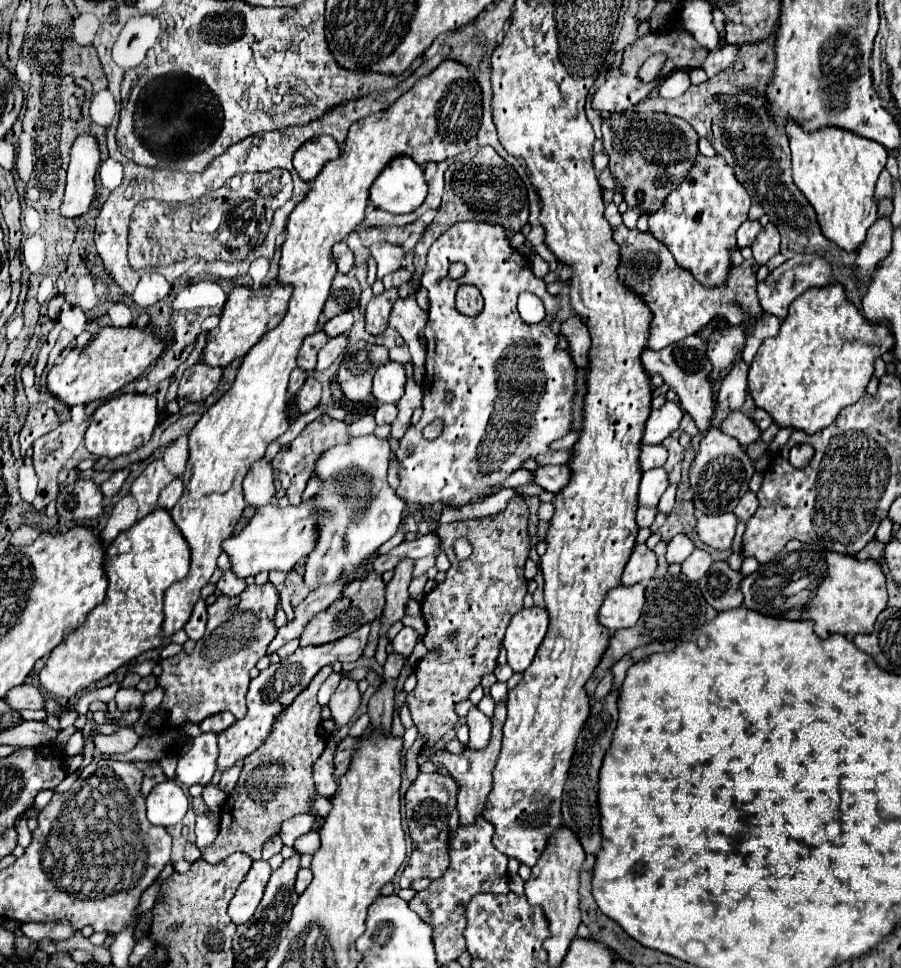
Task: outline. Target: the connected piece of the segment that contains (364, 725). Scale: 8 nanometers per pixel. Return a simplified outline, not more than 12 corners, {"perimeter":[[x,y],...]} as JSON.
{"perimeter":[[364,713],[353,723],[348,735],[361,736],[370,727],[370,715]]}

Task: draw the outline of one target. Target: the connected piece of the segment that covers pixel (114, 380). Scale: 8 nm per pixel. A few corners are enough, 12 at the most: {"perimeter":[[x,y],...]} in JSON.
{"perimeter":[[152,325],[102,327],[50,369],[70,407],[112,395],[156,363]]}

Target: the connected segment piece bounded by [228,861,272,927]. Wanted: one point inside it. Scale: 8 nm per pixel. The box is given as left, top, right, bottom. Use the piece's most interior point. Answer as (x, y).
(247, 897)

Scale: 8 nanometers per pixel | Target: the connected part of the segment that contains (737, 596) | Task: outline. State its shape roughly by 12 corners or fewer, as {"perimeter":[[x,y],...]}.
{"perimeter":[[716,561],[700,591],[716,611],[742,605],[742,575]]}

